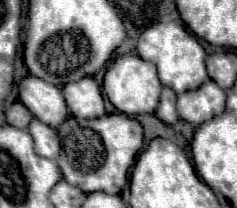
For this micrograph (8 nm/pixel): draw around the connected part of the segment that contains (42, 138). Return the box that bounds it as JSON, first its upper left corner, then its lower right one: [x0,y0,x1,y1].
[29,118,61,158]

